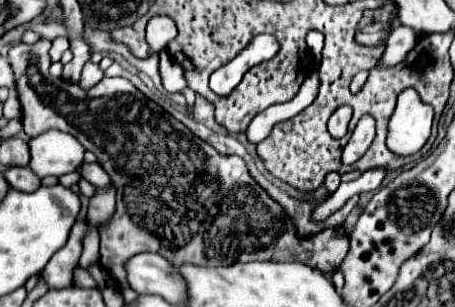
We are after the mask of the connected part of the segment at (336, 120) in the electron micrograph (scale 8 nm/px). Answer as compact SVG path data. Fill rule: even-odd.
M344 105L336 113L332 113L327 129L333 138L340 139L348 132L349 121L352 119L352 107Z

